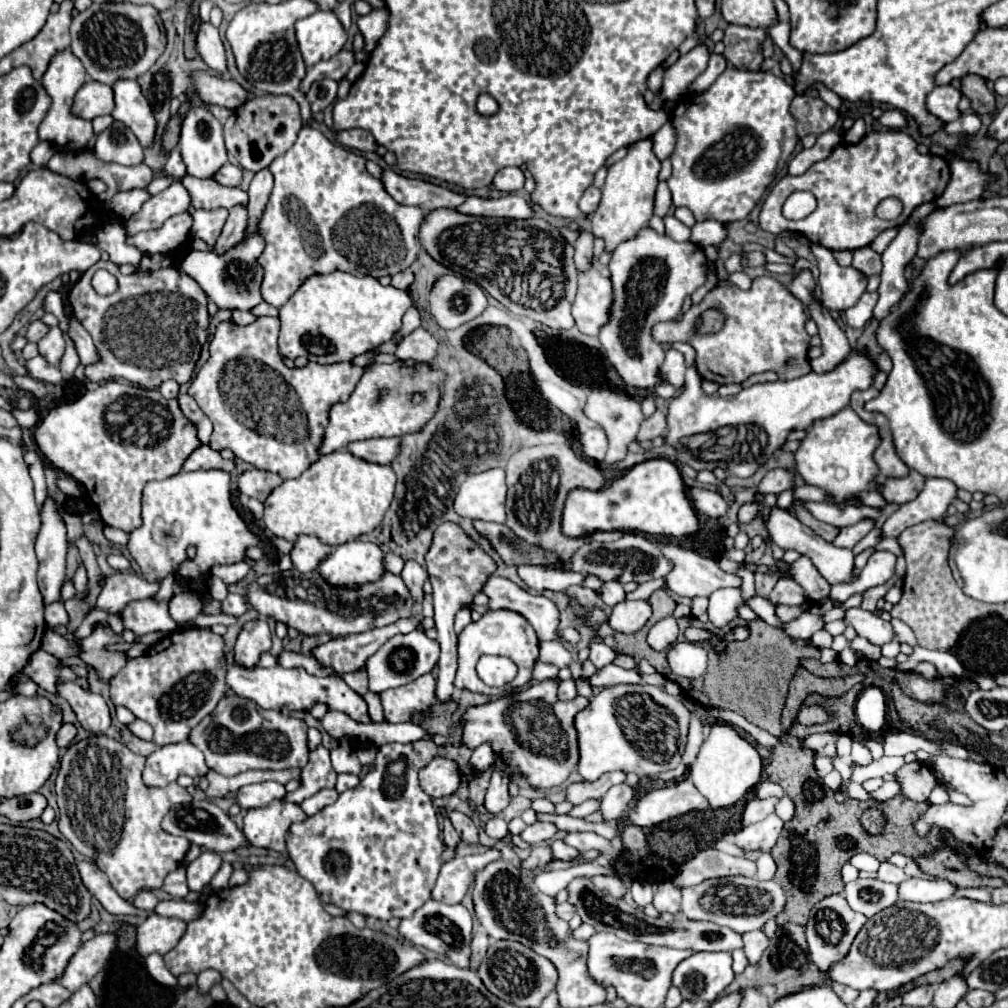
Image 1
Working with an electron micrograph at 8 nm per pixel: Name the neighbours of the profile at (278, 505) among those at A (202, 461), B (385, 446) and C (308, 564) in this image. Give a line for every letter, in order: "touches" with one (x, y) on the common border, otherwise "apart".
A: apart
B: touches (366, 460)
C: touches (314, 537)

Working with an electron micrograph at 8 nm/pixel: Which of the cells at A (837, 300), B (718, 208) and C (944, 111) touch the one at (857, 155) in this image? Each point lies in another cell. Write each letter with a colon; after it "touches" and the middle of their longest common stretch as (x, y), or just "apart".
A: touches (823, 246)
B: touches (767, 190)
C: apart

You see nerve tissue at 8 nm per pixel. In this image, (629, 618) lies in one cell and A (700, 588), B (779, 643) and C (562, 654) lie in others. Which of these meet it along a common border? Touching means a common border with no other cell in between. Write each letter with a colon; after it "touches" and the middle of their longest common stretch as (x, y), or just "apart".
A: apart
B: touches (642, 626)
C: apart

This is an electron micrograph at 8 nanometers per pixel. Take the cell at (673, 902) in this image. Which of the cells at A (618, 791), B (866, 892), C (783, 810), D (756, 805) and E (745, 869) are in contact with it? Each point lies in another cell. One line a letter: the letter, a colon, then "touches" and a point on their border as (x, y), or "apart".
A: apart
B: apart
C: apart
D: apart
E: touches (674, 884)

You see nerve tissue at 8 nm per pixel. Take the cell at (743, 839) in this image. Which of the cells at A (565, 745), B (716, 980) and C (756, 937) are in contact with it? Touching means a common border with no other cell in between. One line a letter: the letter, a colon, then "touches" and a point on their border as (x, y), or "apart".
A: apart
B: apart
C: apart

